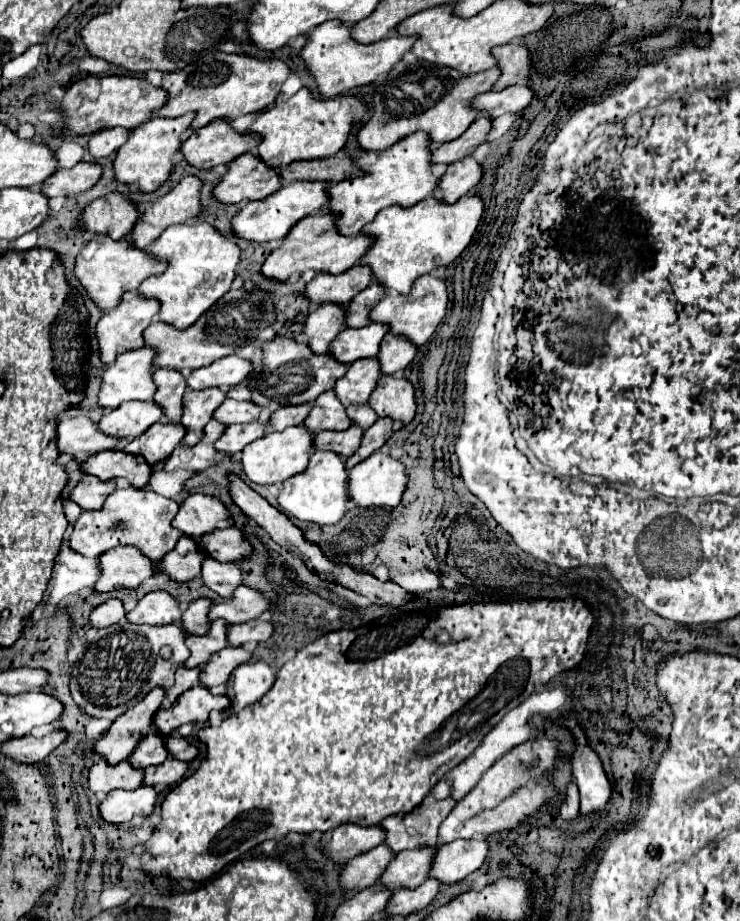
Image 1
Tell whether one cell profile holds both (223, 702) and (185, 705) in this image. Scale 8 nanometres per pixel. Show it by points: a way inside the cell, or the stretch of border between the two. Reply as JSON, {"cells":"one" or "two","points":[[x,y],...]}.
{"cells":"one","points":[[203,697],[187,698]]}

